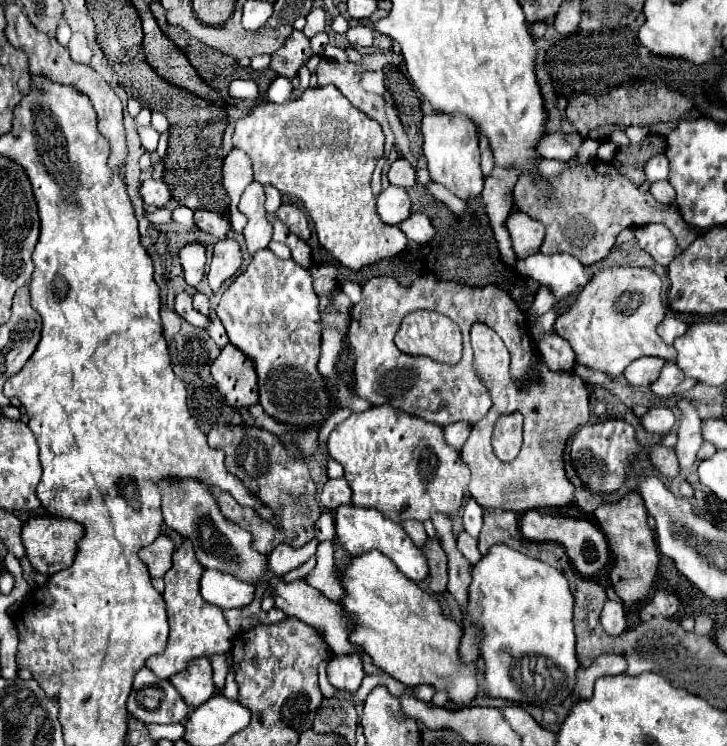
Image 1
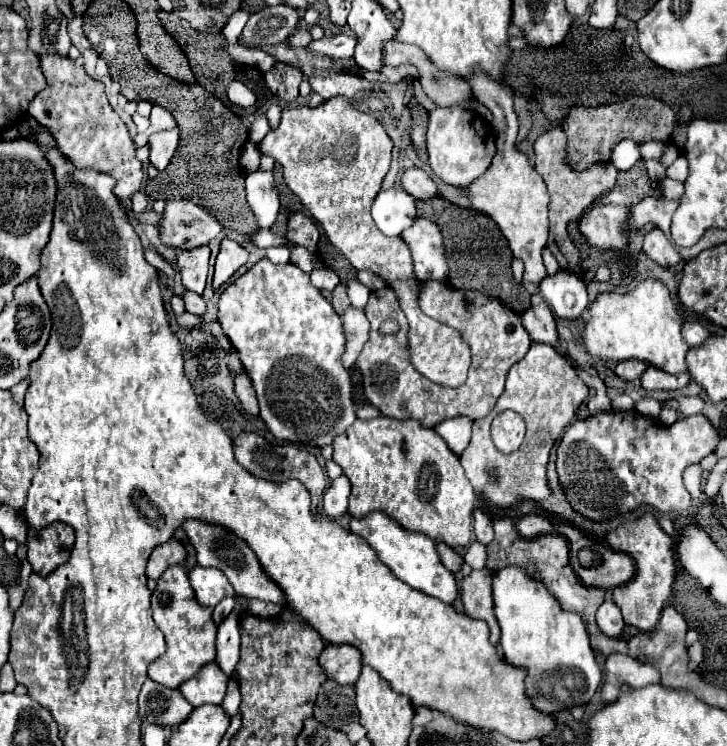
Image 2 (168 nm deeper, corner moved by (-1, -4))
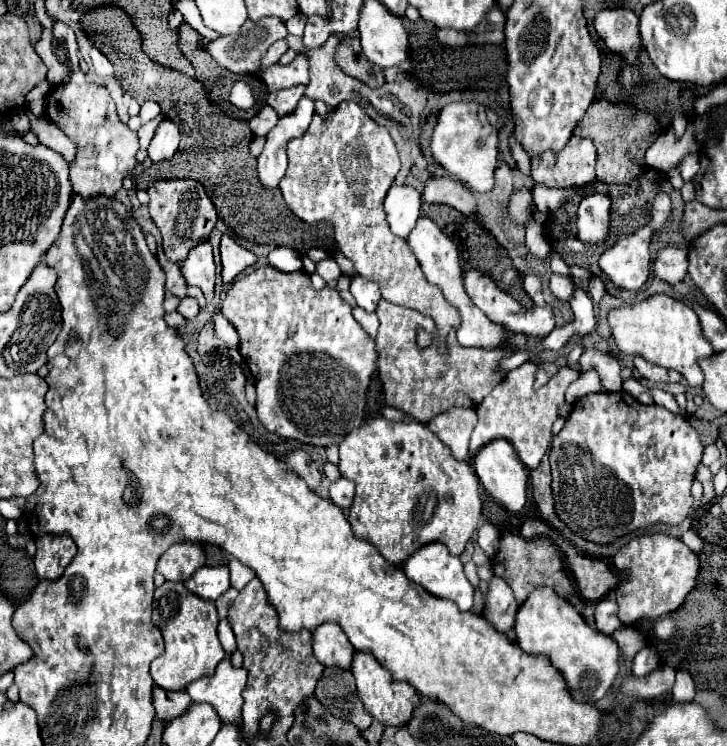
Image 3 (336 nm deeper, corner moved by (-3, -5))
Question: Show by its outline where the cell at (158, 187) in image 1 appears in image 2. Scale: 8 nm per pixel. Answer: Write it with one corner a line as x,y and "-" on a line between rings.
40,56
40,70
48,86
30,102
28,114
42,124
58,140
64,156
78,168
94,168
110,174
116,180
114,194
120,200
130,200
142,190
142,164
136,158
136,144
130,138
128,126
112,110
104,94
104,84
90,78
86,70
68,56

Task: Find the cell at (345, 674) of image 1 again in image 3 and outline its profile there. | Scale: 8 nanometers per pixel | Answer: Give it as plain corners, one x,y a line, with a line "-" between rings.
322,623
312,631
312,647
316,659
326,667
348,669
354,657
354,647
338,623

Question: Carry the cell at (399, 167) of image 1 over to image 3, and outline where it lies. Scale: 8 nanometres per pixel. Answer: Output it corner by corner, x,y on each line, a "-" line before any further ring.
432,177
426,183
422,199
426,203
450,205
456,211
464,213
466,217
472,217
474,221
478,221
478,205
476,205
474,195
470,193
468,187
464,187
462,183
458,183
450,177

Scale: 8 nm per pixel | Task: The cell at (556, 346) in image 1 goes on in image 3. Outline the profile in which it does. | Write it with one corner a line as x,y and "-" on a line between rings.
466,269
462,271
462,283
464,283
464,289
468,293
468,297
472,299
472,303
476,307
480,307
494,323
500,323
504,327
508,327
510,331
514,333
524,333
524,335
530,335
530,337
536,337
536,339
542,339
546,337
552,329
554,329
554,313
552,313
552,307
550,305
544,305
544,307
522,307
518,301
514,301
510,295
506,295
488,275
484,275
482,271
476,271
476,269

